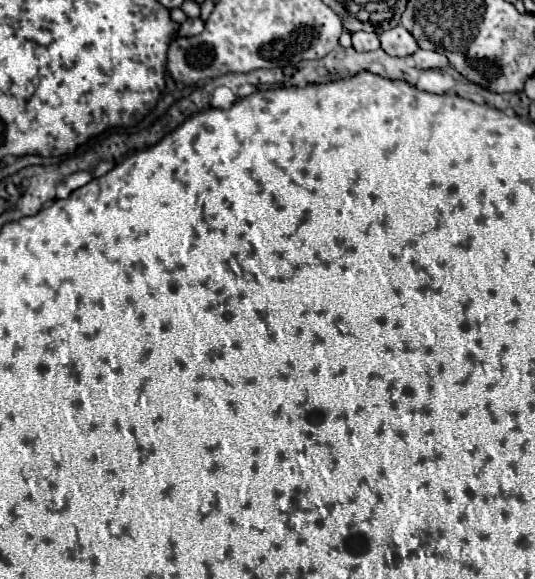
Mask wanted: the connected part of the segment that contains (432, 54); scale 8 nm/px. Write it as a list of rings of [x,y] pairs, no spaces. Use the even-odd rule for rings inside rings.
[[[418,49],[412,57],[414,57],[414,63],[418,69],[444,69],[448,65],[446,57],[442,53],[436,53],[436,51]]]

